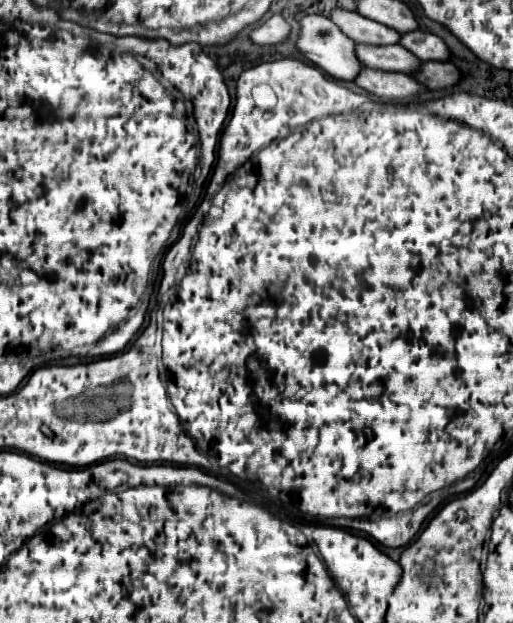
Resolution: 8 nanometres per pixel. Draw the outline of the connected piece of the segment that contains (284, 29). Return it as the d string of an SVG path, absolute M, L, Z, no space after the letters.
M271 15L255 29L249 31L249 39L259 45L275 45L281 43L289 35L289 25L281 15Z

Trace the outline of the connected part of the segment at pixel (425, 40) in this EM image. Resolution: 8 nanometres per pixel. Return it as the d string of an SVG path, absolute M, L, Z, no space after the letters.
M425 31L403 33L399 45L411 51L417 59L441 59L441 61L449 59L449 49L445 47L445 43L437 35Z

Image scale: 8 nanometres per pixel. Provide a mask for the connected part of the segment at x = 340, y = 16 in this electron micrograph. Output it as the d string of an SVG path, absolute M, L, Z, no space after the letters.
M333 9L329 19L355 43L369 43L369 45L391 45L397 43L399 33L371 21L357 11L345 11L345 9Z

